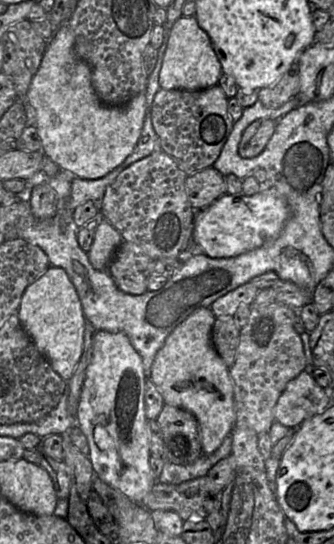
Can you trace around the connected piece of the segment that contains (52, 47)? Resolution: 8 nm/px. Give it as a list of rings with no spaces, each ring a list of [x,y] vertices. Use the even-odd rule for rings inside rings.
[[[67,23],[58,27],[48,41],[41,64],[35,73],[27,93],[29,103],[36,112],[36,128],[42,140],[42,152],[61,169],[72,172],[81,179],[99,179],[110,173],[133,152],[144,124],[146,94],[139,93],[125,105],[102,103],[96,95],[90,79],[90,67],[75,52],[75,38]]]

